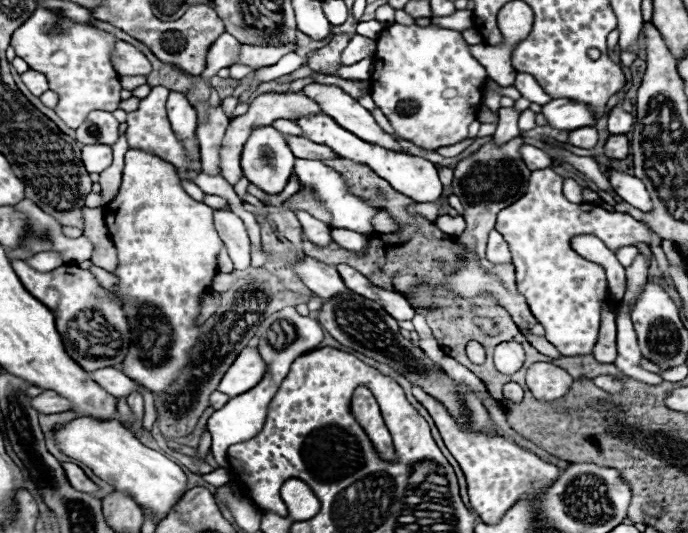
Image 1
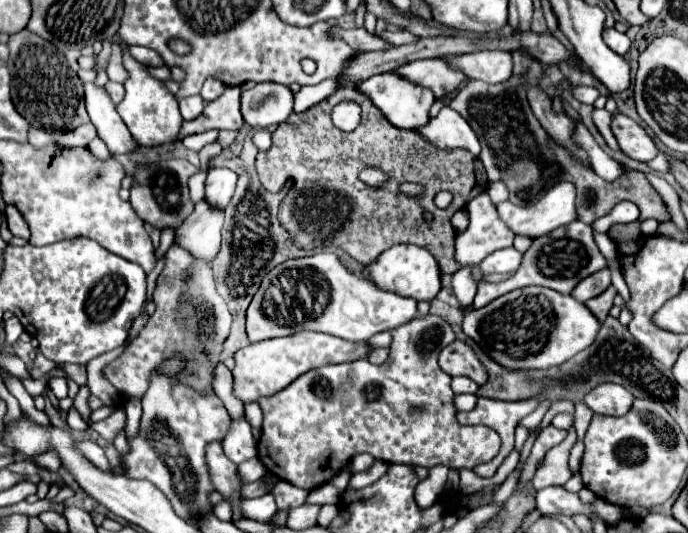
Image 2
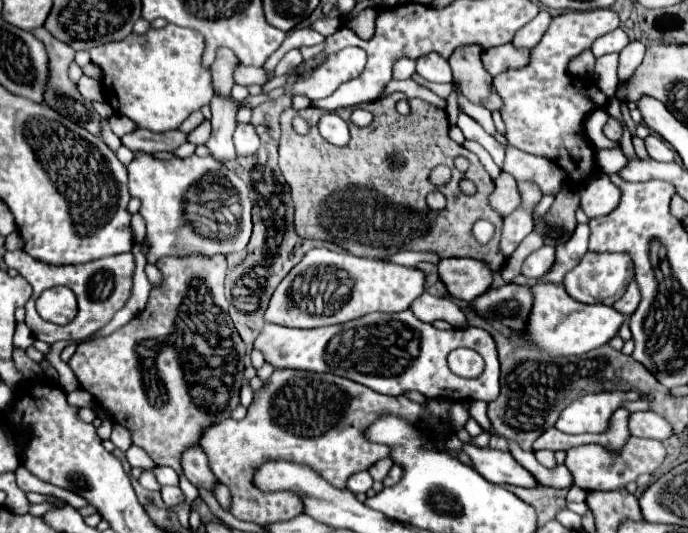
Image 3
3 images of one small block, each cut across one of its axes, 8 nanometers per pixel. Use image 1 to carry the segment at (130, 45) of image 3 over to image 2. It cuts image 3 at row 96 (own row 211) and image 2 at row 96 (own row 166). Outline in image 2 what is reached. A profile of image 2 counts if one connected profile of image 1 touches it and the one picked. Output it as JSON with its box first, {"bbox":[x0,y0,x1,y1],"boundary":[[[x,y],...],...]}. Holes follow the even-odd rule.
{"bbox":[116,42,184,146],"boundary":[[[124,42],[122,44],[122,64],[128,72],[128,78],[124,82],[124,88],[126,88],[126,96],[124,100],[116,106],[116,112],[120,114],[120,118],[124,120],[124,124],[128,126],[130,134],[134,136],[134,140],[142,146],[160,146],[160,144],[170,144],[178,138],[178,132],[180,132],[180,126],[184,122],[180,110],[178,110],[178,100],[174,94],[168,92],[168,88],[156,80],[154,76],[150,76],[148,72],[148,66],[136,62]]]}

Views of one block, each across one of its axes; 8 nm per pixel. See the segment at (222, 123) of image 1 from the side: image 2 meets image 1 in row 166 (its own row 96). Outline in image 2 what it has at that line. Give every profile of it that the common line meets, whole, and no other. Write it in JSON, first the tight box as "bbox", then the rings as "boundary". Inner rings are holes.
{"bbox":[200,78,226,102],"boundary":[[[206,78],[200,96],[202,96],[206,102],[210,102],[211,100],[216,100],[216,98],[224,92],[224,88],[226,88],[226,86],[224,86],[220,80],[216,80],[216,78]]]}

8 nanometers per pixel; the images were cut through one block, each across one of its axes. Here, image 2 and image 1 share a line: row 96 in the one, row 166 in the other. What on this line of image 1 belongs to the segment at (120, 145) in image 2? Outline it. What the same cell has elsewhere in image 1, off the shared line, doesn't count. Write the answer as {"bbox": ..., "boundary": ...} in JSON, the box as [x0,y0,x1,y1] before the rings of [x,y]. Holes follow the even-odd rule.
{"bbox":[82,144,112,174],"boundary":[[[94,144],[94,146],[84,146],[82,148],[82,162],[86,170],[92,174],[100,174],[112,164],[112,148],[104,144]]]}

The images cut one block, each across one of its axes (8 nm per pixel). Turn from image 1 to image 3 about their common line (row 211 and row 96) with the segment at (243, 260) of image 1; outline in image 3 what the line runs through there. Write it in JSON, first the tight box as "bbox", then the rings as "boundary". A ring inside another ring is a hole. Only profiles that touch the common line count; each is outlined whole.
{"bbox":[206,94,236,162],"boundary":[[[214,94],[212,102],[212,136],[206,142],[206,148],[210,150],[210,156],[218,162],[234,160],[234,144],[232,144],[232,134],[236,128],[236,106],[232,104],[230,96]]]}

